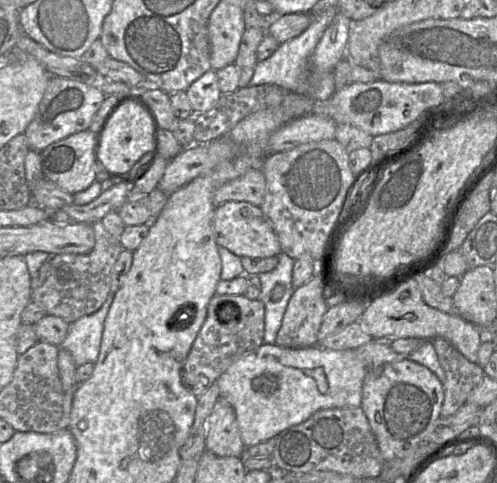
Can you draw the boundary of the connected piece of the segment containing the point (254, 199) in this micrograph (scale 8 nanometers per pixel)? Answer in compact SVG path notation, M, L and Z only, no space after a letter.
M255 165L243 175L219 187L214 193L213 203L217 207L228 201L246 201L260 207L265 193L265 174L260 165Z

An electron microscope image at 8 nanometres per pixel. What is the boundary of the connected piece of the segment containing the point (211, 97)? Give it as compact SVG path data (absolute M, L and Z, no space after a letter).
M208 70L205 72L190 85L186 94L195 115L205 113L213 108L222 95L216 71Z

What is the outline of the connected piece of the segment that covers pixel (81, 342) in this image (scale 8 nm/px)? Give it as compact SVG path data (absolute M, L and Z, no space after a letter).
M110 291L96 312L69 324L67 336L58 347L67 350L77 366L96 363L100 353L104 322L114 295L115 293Z

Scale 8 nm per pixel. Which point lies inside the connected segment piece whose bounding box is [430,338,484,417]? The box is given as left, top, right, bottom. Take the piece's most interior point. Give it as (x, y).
(462, 376)

